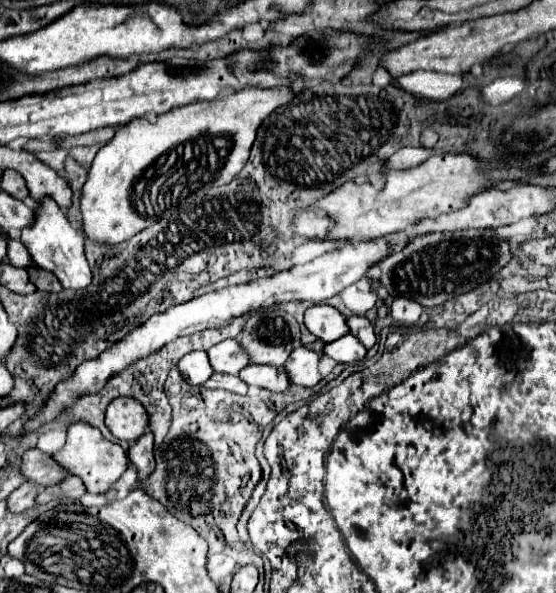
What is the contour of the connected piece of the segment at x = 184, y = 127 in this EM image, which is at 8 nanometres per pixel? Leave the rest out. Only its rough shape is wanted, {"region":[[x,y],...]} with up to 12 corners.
{"region":[[252,87],[122,125],[82,189],[126,241],[230,183],[304,87]]}

